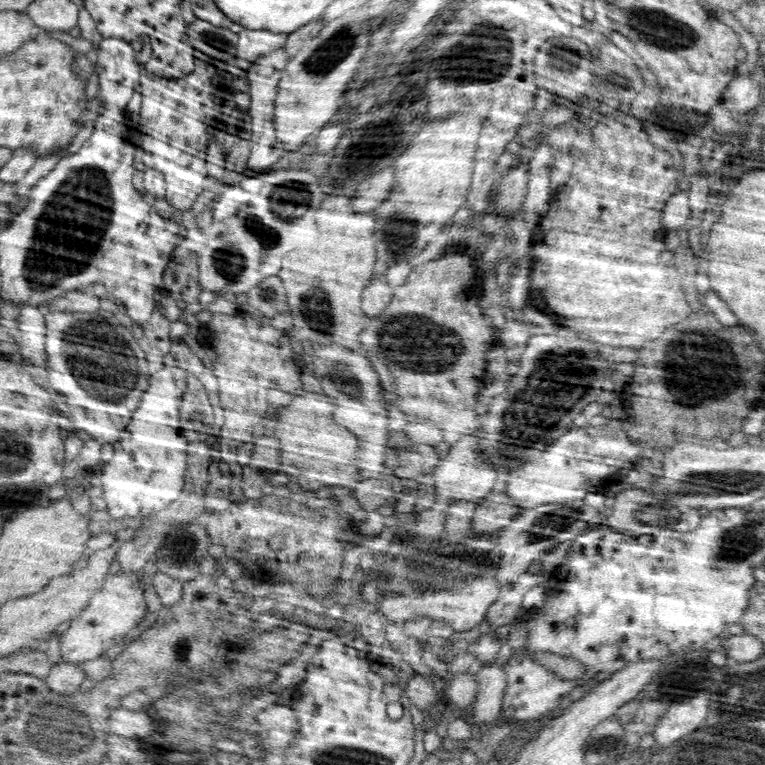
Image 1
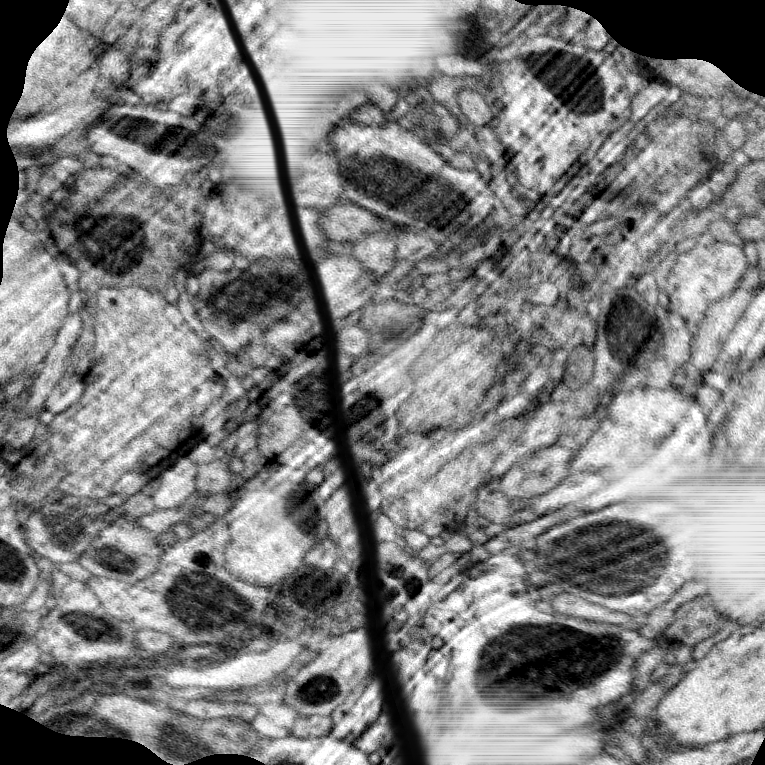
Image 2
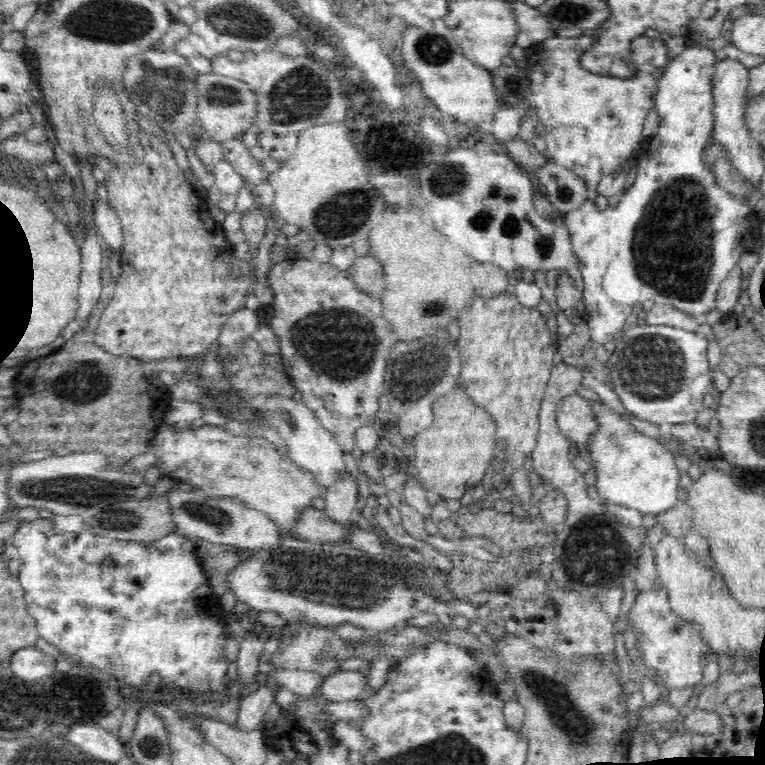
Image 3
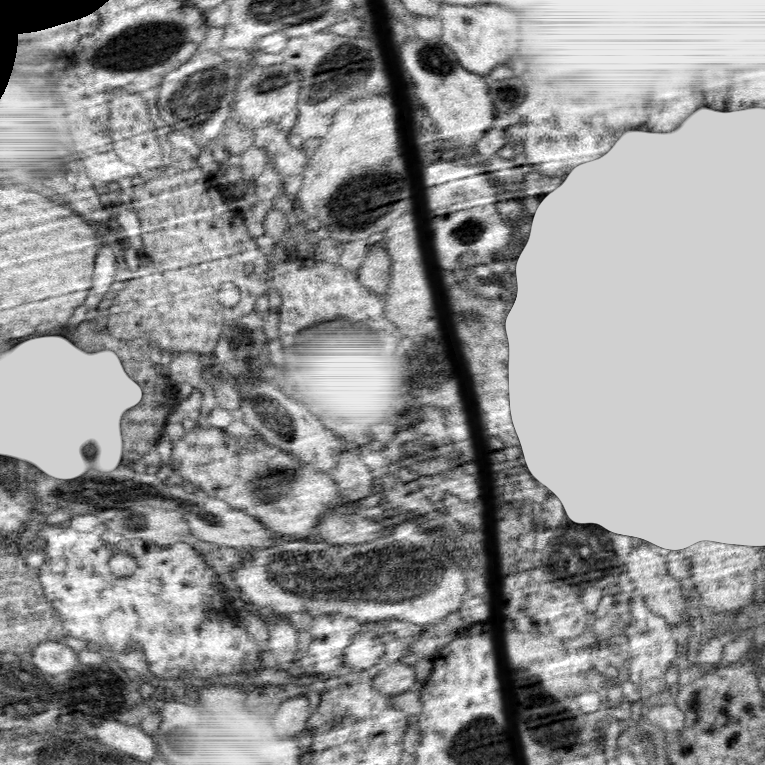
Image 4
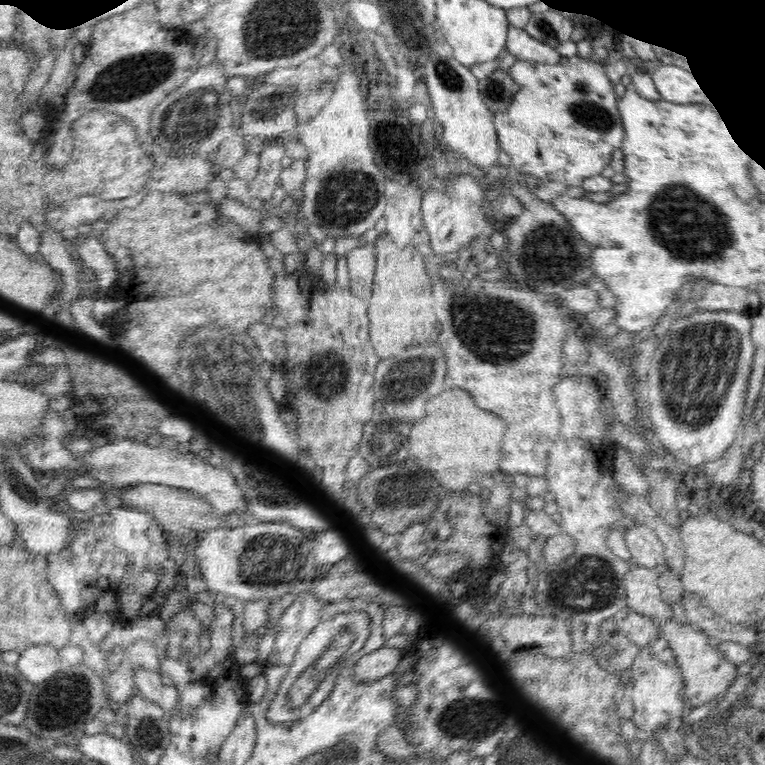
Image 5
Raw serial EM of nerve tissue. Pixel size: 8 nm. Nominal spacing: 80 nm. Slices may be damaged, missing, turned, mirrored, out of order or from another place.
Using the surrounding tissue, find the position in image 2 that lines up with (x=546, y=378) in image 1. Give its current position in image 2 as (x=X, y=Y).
(x=241, y=316)

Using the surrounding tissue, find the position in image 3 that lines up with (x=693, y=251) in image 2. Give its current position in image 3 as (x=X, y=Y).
(x=643, y=658)

